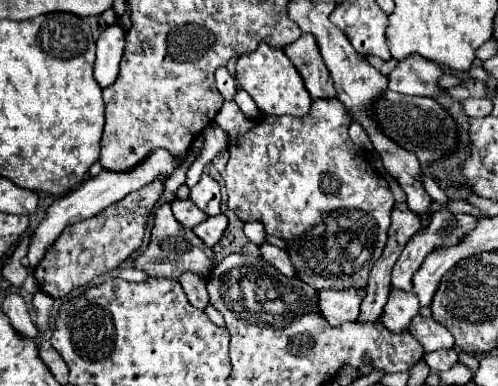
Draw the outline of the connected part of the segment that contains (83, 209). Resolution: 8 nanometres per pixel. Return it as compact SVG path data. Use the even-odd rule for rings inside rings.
M155 150L151 152L151 156L145 160L145 164L139 164L139 168L135 168L133 172L127 172L127 174L117 174L117 172L107 172L103 170L97 178L89 178L85 180L79 188L75 188L73 192L69 192L67 196L55 200L47 212L45 212L45 218L39 222L39 226L33 230L33 238L29 242L29 252L27 252L27 258L31 262L31 266L37 266L39 260L45 256L47 248L57 240L57 236L71 224L75 222L81 222L85 218L93 218L97 216L101 210L105 210L107 206L115 204L115 200L123 200L129 192L133 192L135 188L141 188L141 186L147 186L151 180L155 180L155 176L159 174L173 174L173 170L177 166L183 164L185 158L181 158L179 162L167 152L167 150Z

